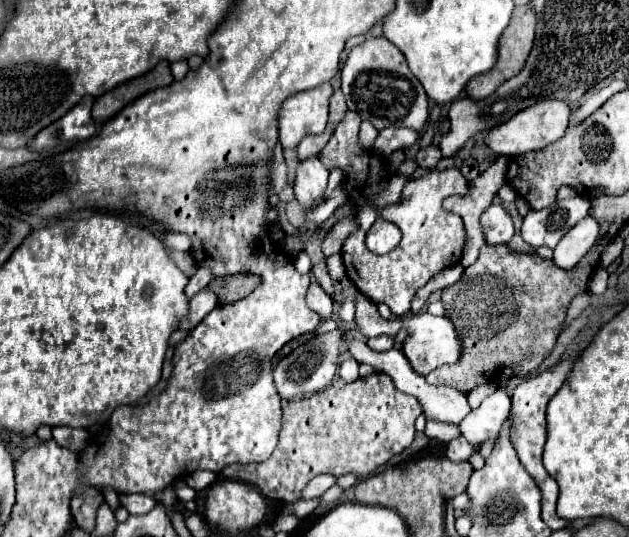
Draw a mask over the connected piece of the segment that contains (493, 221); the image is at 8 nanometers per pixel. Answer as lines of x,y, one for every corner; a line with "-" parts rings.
493,204
481,214
481,228
485,234
485,242
491,246
505,244
513,238
511,216
505,212
501,204

